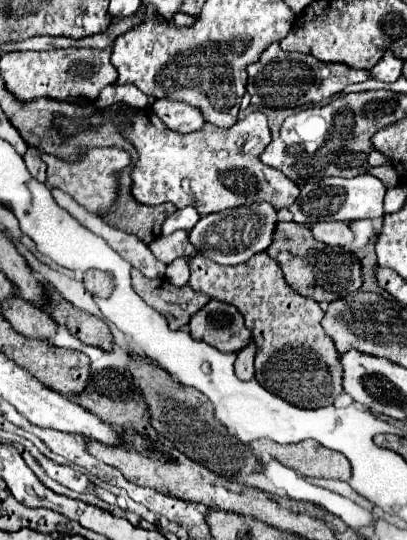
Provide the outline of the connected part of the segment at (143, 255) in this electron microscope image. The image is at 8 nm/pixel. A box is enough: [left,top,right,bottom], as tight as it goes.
[53,188,165,278]

